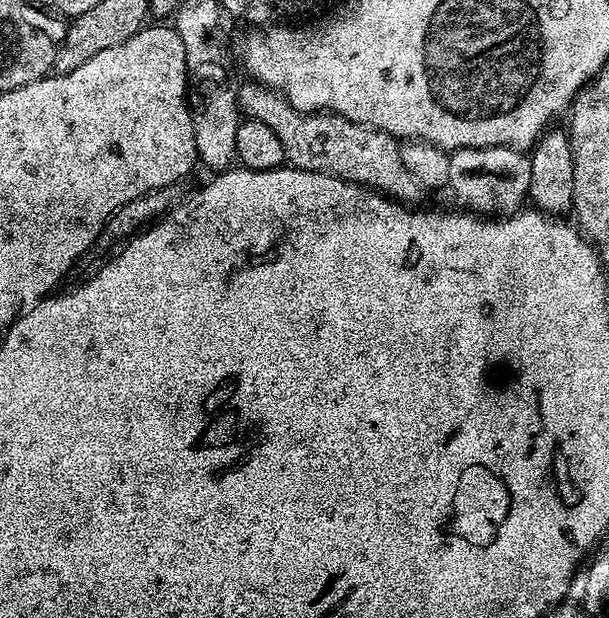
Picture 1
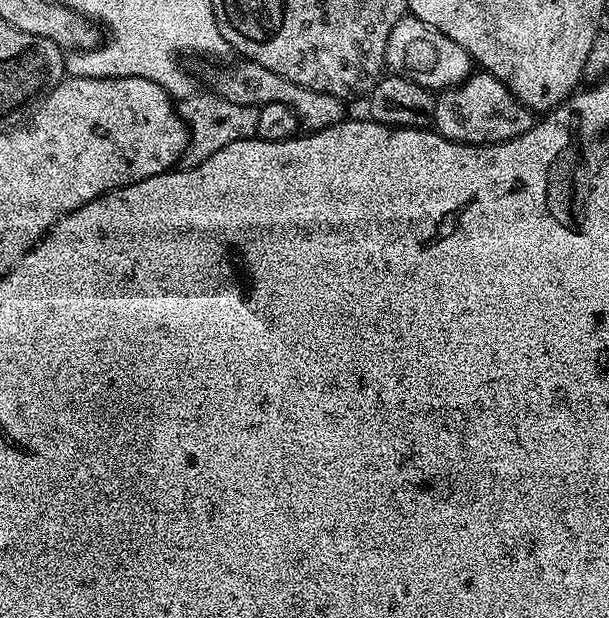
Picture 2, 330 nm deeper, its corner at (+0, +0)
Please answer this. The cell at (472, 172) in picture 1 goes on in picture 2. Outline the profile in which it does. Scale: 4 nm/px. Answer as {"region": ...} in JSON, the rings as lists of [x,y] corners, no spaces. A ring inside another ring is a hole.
{"region":[[[477,71],[463,84],[443,89],[436,96],[434,128],[440,135],[459,144],[501,144],[526,134],[534,123],[534,114],[498,78]]]}

